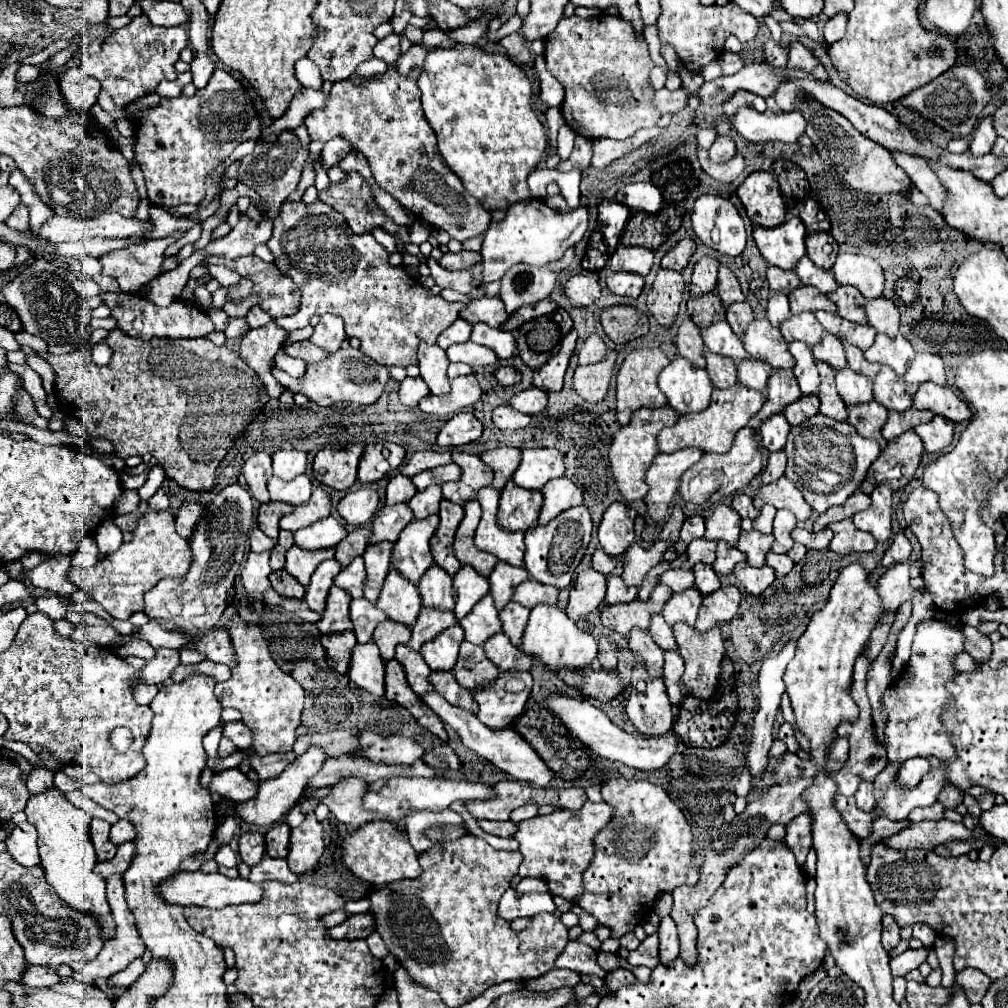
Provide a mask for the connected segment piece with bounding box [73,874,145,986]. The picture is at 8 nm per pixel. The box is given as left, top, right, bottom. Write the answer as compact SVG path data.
M113 874L113 878L107 880L107 900L109 900L109 906L111 906L111 912L113 912L113 918L117 922L117 934L115 938L111 938L109 942L105 942L103 950L99 952L99 956L93 960L93 962L87 962L83 970L75 972L73 978L85 986L95 986L95 982L99 978L109 978L121 970L125 970L129 966L131 960L143 956L143 950L145 950L145 944L141 942L141 936L137 932L137 926L133 922L133 912L129 912L129 906L125 902L125 886L121 882L121 874Z

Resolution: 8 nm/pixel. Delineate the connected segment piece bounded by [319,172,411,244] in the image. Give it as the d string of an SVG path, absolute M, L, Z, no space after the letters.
M349 172L341 182L331 184L327 190L319 192L319 200L321 200L321 202L327 202L333 210L341 212L341 214L345 216L349 228L353 230L353 234L367 234L367 232L373 232L375 228L381 228L381 230L385 230L387 234L391 234L393 238L399 238L403 244L409 244L409 242L411 242L411 240L409 240L409 228L395 224L389 216L383 214L383 210L381 210L381 208L377 206L377 202L375 202L375 196L373 196L369 184L367 184L367 182L361 178L361 174L357 174L357 172Z

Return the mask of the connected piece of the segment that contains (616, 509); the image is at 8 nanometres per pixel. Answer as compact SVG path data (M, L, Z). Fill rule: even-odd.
M619 502L611 504L605 510L601 526L599 526L599 542L601 542L601 548L609 556L617 558L633 544L635 516L637 516L637 512L633 508L619 504Z

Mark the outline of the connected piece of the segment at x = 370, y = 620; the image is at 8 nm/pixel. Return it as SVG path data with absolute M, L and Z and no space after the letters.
M367 598L351 600L351 622L359 644L367 644L373 638L373 630L377 628L377 624L383 620L385 614L381 614L381 610L377 610L375 604Z

